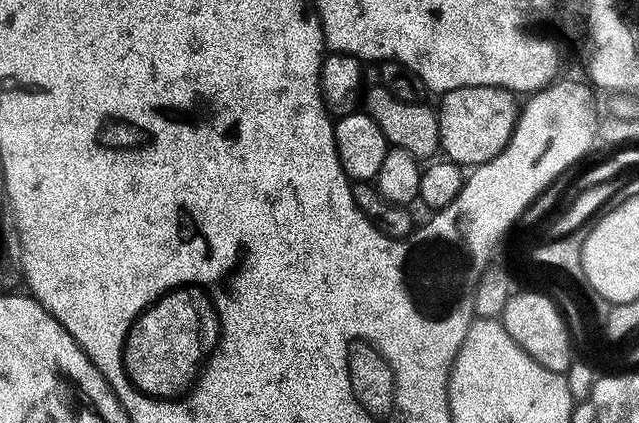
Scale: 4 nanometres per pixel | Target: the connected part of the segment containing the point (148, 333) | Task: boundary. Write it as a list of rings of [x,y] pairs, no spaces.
[[[178,288],[161,295],[157,301],[145,307],[145,311],[133,321],[133,326],[125,337],[125,347],[121,349],[121,359],[136,390],[149,398],[172,400],[184,395],[197,381],[198,373],[207,355],[216,346],[218,337],[217,311],[209,301],[208,294],[200,288]]]

